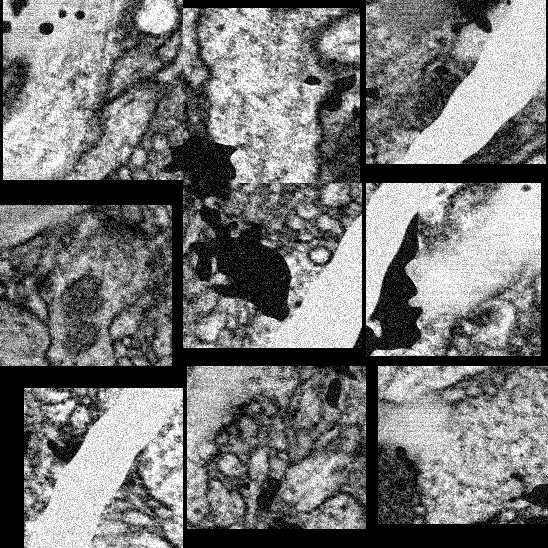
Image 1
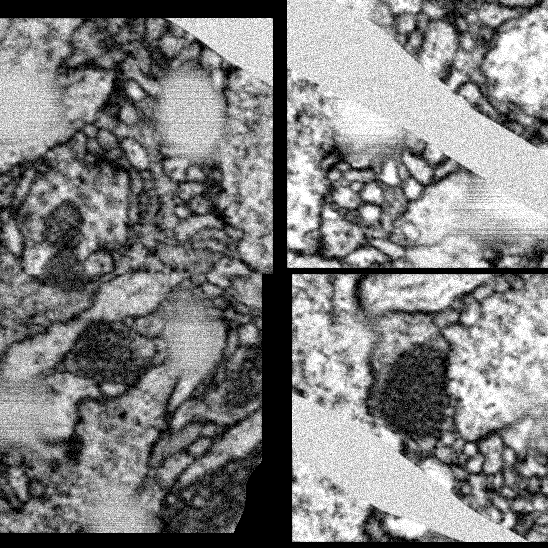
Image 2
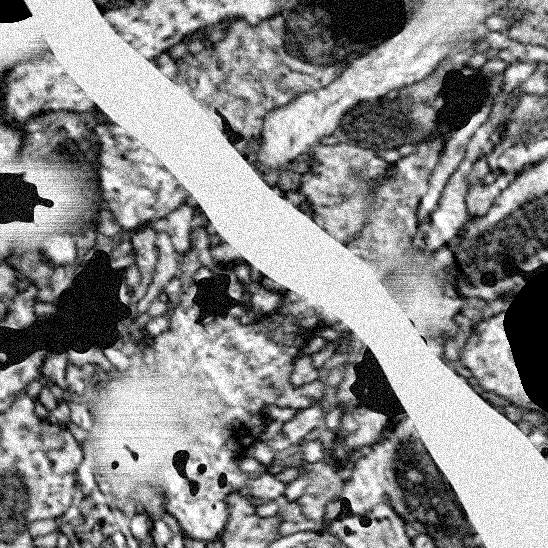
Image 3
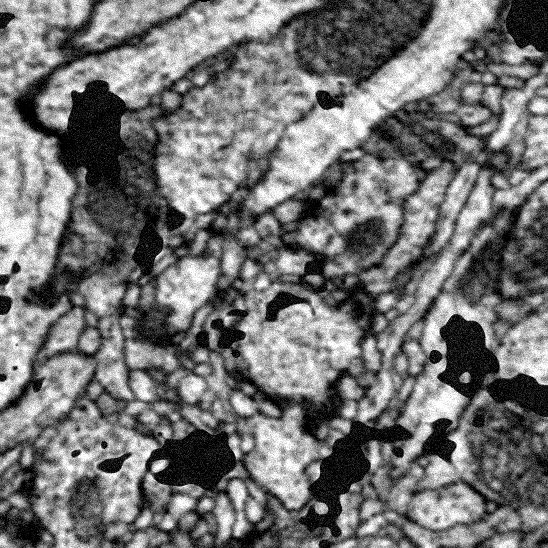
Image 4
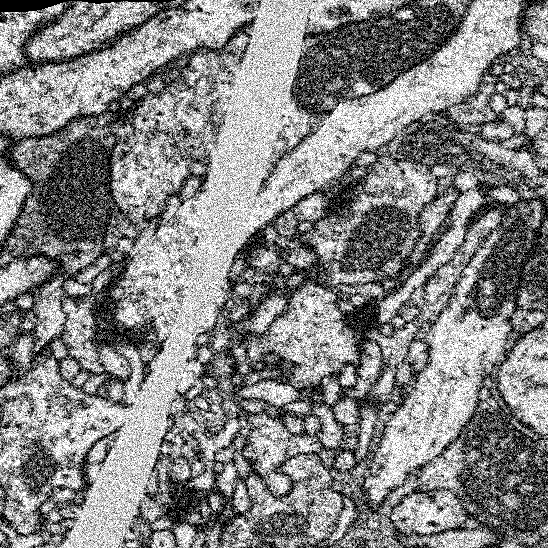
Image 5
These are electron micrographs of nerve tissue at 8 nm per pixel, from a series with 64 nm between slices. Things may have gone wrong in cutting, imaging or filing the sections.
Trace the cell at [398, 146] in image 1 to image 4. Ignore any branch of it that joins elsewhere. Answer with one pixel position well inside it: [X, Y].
[361, 220]

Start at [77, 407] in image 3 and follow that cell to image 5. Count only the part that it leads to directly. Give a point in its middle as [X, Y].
[115, 389]

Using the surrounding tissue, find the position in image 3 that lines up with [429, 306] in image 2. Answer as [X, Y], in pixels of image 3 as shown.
[79, 104]

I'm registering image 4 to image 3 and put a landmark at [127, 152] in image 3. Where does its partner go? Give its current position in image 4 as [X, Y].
[185, 144]

